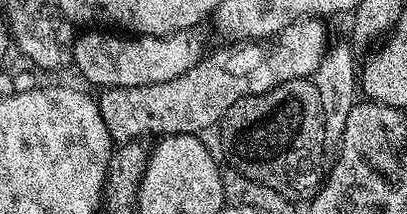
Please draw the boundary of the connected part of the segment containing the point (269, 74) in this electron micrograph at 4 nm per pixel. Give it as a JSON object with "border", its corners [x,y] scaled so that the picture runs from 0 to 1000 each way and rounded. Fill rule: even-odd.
{"border":[[[754,84],[747,93],[730,93],[717,121],[708,121],[698,140],[688,140],[678,164],[663,173],[661,187],[651,196],[585,196],[572,215],[555,215],[565,224],[536,224],[518,238],[511,257],[499,266],[499,280],[489,290],[472,327],[462,327],[462,346],[442,346],[442,364],[423,364],[418,383],[383,383],[381,393],[366,393],[364,402],[324,402],[322,411],[265,411],[258,416],[238,453],[241,509],[246,533],[256,551],[256,570],[265,589],[270,612],[270,650],[283,664],[307,664],[314,654],[349,654],[361,645],[359,636],[378,631],[378,645],[396,645],[423,631],[442,631],[447,621],[479,621],[496,626],[504,598],[516,598],[543,565],[545,542],[558,523],[565,500],[580,477],[590,477],[590,458],[602,449],[627,449],[629,439],[649,439],[658,421],[668,421],[678,402],[688,402],[698,383],[710,374],[737,374],[744,364],[769,360],[771,341],[779,327],[779,313],[786,308],[789,280],[796,271],[801,238],[806,229],[806,192],[801,196],[801,131],[789,89],[781,84]]]}

